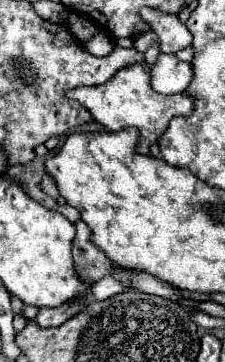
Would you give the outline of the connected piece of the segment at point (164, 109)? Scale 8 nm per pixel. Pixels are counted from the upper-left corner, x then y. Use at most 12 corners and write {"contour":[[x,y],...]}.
{"contour":[[147,63],[107,83],[77,87],[69,99],[107,131],[137,127],[139,153],[169,121],[191,115],[195,99],[151,89]]}

